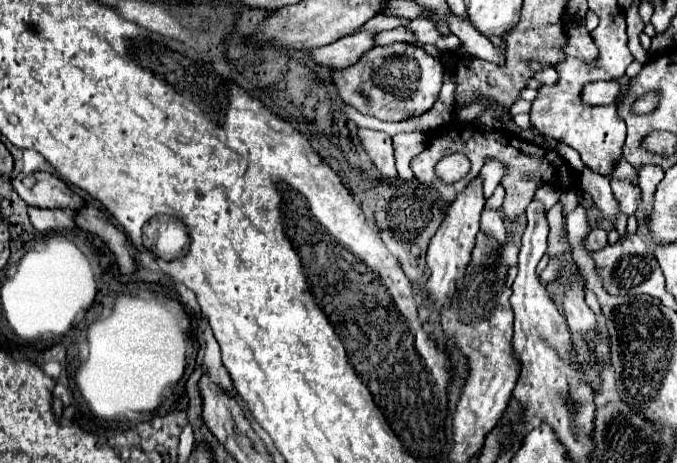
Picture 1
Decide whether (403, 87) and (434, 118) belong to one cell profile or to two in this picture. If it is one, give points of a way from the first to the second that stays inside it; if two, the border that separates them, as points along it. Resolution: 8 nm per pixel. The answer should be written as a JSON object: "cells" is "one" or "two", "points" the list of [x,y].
{"cells":"two","points":[[353,107],[364,115],[376,117],[376,119],[381,119],[385,122],[402,122],[422,116],[426,111],[430,111],[436,104],[441,90]]}

